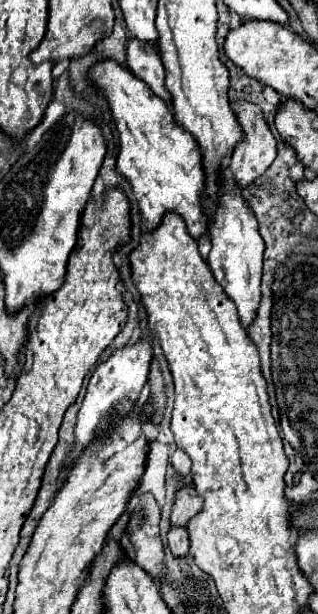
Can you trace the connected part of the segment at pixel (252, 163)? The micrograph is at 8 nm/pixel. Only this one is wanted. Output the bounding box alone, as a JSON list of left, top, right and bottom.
[229,102,277,188]

